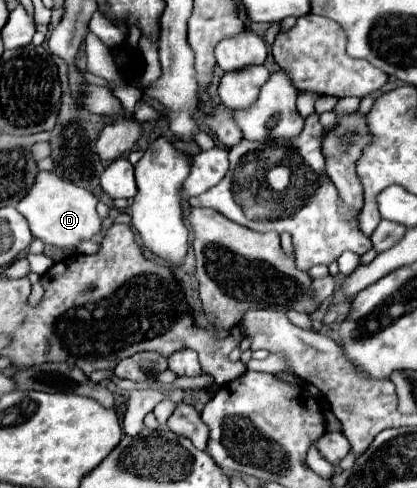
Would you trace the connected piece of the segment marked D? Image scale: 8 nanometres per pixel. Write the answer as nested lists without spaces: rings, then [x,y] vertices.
[[[38,171],[34,185],[16,209],[24,215],[36,239],[56,247],[76,247],[100,231],[102,219],[96,213],[96,203],[98,199],[90,191],[76,187],[70,181],[62,181],[52,171]]]

